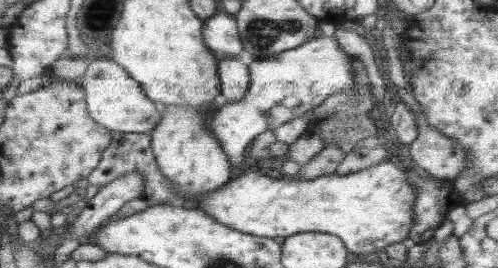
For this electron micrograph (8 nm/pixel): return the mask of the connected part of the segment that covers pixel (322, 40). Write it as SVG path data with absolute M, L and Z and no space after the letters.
M320 23L320 33L314 38L308 39L299 47L291 50L282 51L269 58L254 59L249 65L249 89L245 95L238 101L229 103L218 102L218 110L213 112L209 119L208 128L212 134L220 141L225 153L229 155L230 162L234 168L239 169L240 163L243 163L250 143L264 131L270 128L270 125L289 122L294 117L320 106L328 97L339 93L350 93L354 89L355 73L351 69L352 57L347 54L343 48L338 46L338 39L332 24Z

